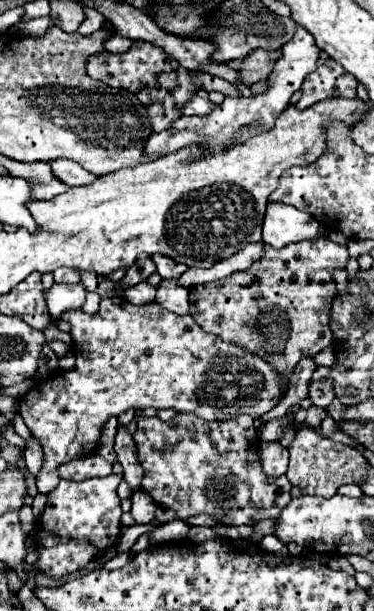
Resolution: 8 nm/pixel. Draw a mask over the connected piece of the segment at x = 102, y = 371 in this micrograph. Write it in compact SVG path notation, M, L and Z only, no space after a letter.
M113 296L101 298L99 312L93 316L85 314L83 310L71 310L69 314L63 314L63 318L71 324L73 344L81 346L75 350L75 368L69 372L59 372L47 382L39 382L19 400L19 414L23 416L31 434L41 442L45 452L45 462L41 474L37 476L37 490L43 494L57 486L59 464L97 450L101 430L109 416L119 416L129 408L151 406L193 412L205 420L229 420L237 414L251 414L253 418L259 418L281 398L281 394L277 394L277 374L273 374L273 368L265 360L233 344L221 342L221 338L197 326L189 314L173 314L161 308L159 302L135 306L121 296Z

